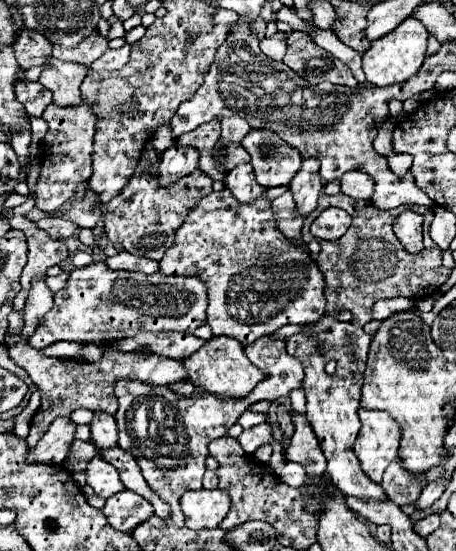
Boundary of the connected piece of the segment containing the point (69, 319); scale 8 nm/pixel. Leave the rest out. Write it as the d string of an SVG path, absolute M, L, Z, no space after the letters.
M91 263L71 271L67 285L55 293L55 305L41 327L29 337L31 347L43 349L55 341L95 343L99 347L143 331L193 333L205 323L207 289L193 277L143 275L133 271L111 271L105 263Z

